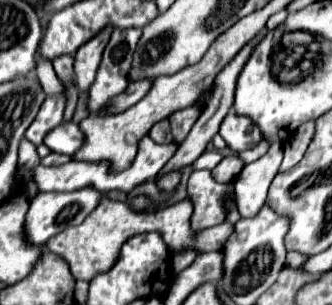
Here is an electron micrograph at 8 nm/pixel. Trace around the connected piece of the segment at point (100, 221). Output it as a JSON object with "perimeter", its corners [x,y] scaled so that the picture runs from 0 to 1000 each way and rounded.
{"perimeter":[[[310,636],[304,662],[292,669],[292,682],[238,741],[196,748],[190,761],[178,761],[160,780],[148,780],[136,807],[142,807],[142,820],[154,820],[160,833],[184,839],[208,866],[208,885],[214,885],[214,898],[232,918],[268,925],[292,892],[304,892],[304,833],[310,833],[310,820],[352,820],[352,787],[389,787],[389,774],[401,774],[401,767],[485,761],[497,800],[509,807],[509,820],[521,833],[539,833],[557,813],[581,813],[593,826],[630,826],[630,813],[654,813],[660,793],[690,780],[702,734],[687,725],[642,741],[630,754],[581,761],[572,734],[578,698],[581,669],[569,649],[509,675],[497,689],[401,695],[401,689],[389,689],[389,675],[377,662],[334,656],[328,643]]]}

